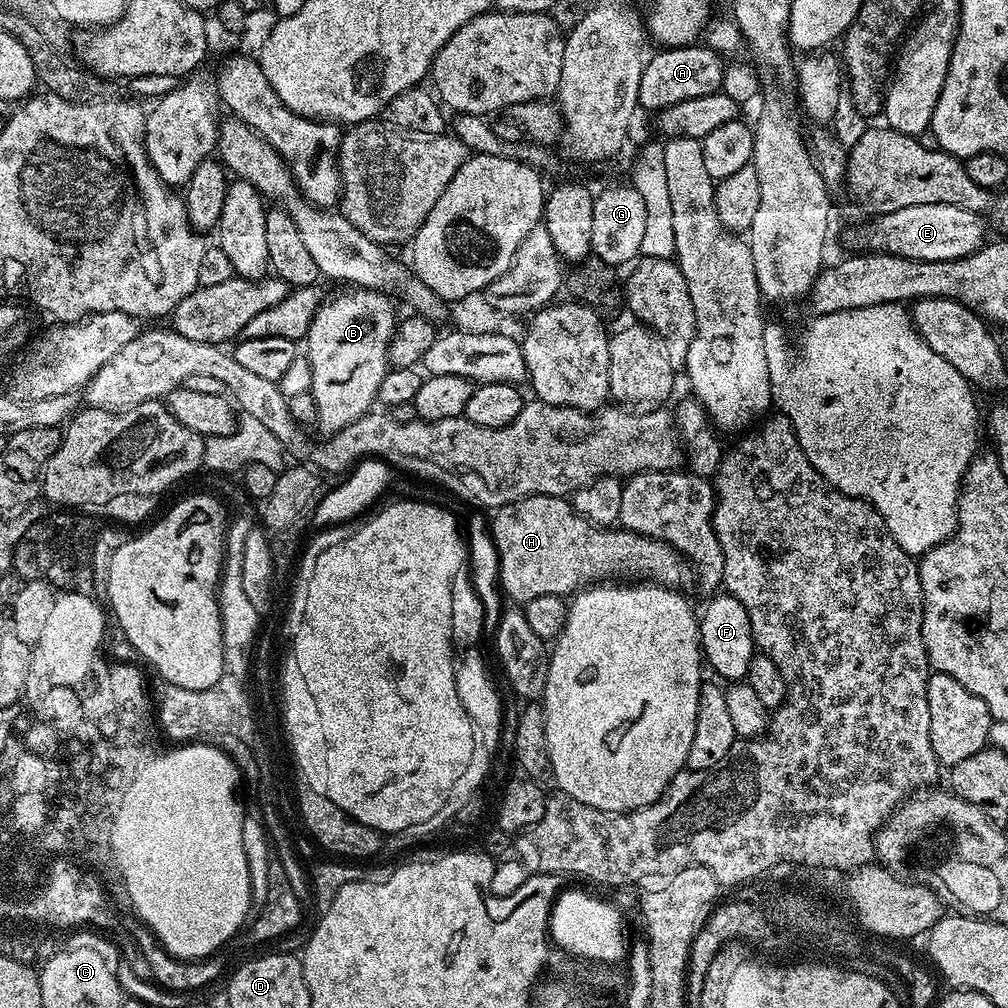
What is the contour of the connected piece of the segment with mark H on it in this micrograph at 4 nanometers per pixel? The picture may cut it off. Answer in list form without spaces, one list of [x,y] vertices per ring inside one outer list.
[[[523,496],[520,500],[515,500],[509,504],[503,504],[502,507],[495,509],[491,513],[490,518],[490,533],[493,543],[496,547],[496,558],[498,561],[498,577],[499,587],[504,588],[504,592],[509,596],[509,601],[512,602],[527,602],[534,598],[542,598],[542,594],[554,594],[555,596],[563,596],[565,598],[571,597],[573,594],[589,587],[599,585],[607,576],[625,576],[625,581],[628,582],[653,582],[655,585],[663,586],[665,588],[675,588],[677,590],[695,589],[698,584],[698,577],[696,569],[693,568],[692,563],[689,562],[687,556],[681,552],[671,548],[666,542],[661,540],[654,540],[651,536],[640,536],[637,532],[630,532],[627,530],[601,530],[597,525],[592,524],[584,516],[576,513],[571,503],[563,496]]]

